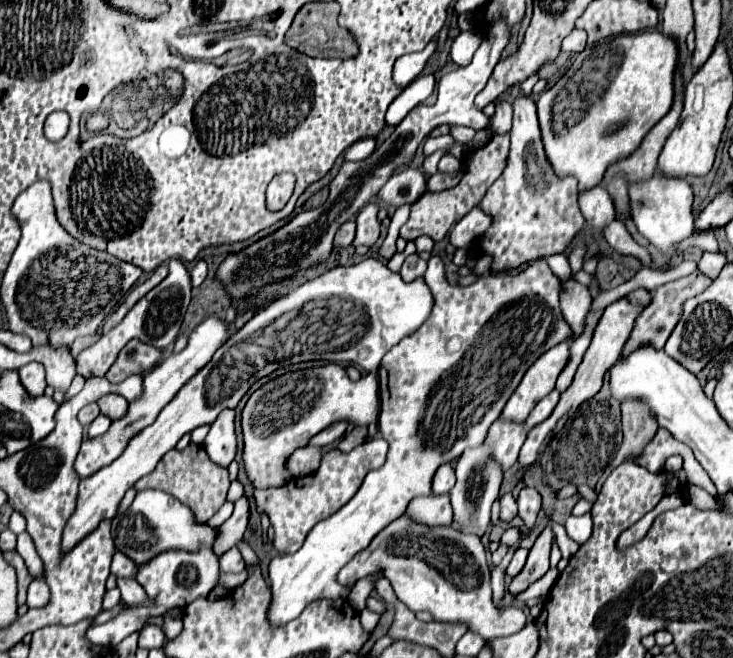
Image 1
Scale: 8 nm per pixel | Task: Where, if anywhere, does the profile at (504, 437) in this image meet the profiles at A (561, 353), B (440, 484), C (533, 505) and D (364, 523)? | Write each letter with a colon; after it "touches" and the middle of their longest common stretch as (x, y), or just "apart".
A: touches (510, 421)
B: apart
C: apart
D: touches (488, 431)

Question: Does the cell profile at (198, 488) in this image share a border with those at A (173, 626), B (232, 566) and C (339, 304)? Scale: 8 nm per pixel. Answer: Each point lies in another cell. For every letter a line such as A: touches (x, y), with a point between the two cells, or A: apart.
A: apart
B: apart
C: touches (155, 466)

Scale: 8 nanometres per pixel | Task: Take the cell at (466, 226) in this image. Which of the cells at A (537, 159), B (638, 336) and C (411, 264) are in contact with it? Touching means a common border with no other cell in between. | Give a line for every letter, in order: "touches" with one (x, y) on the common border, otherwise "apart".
A: touches (490, 224)
B: apart
C: apart

